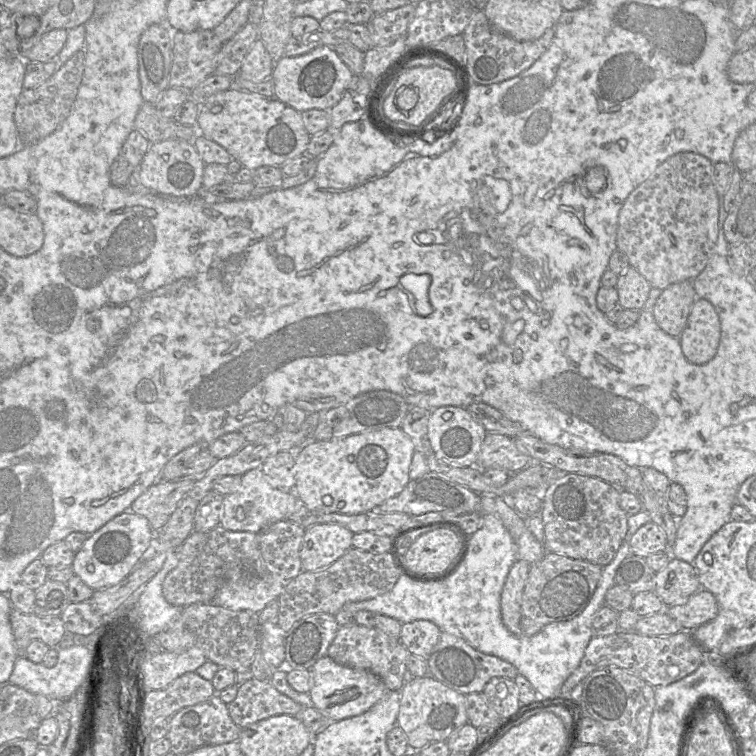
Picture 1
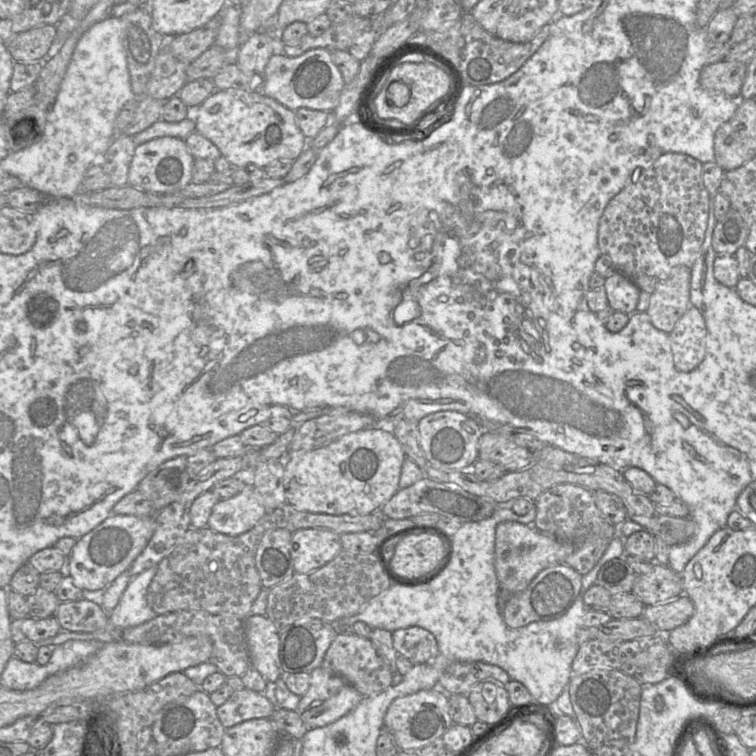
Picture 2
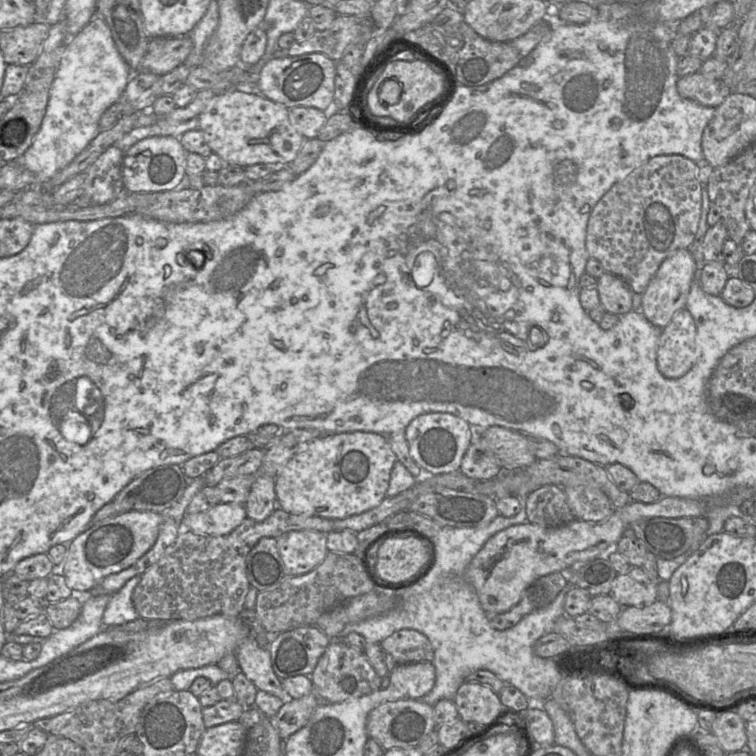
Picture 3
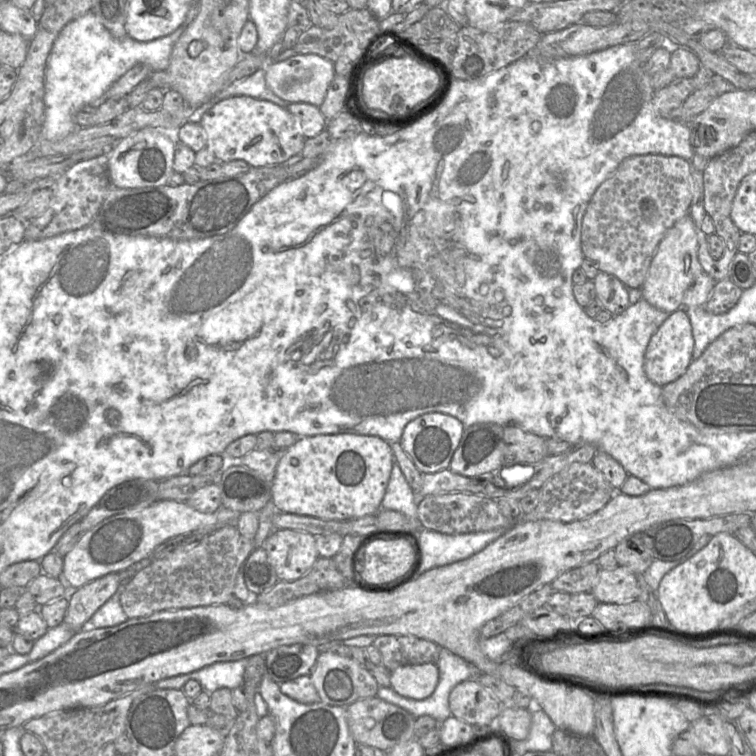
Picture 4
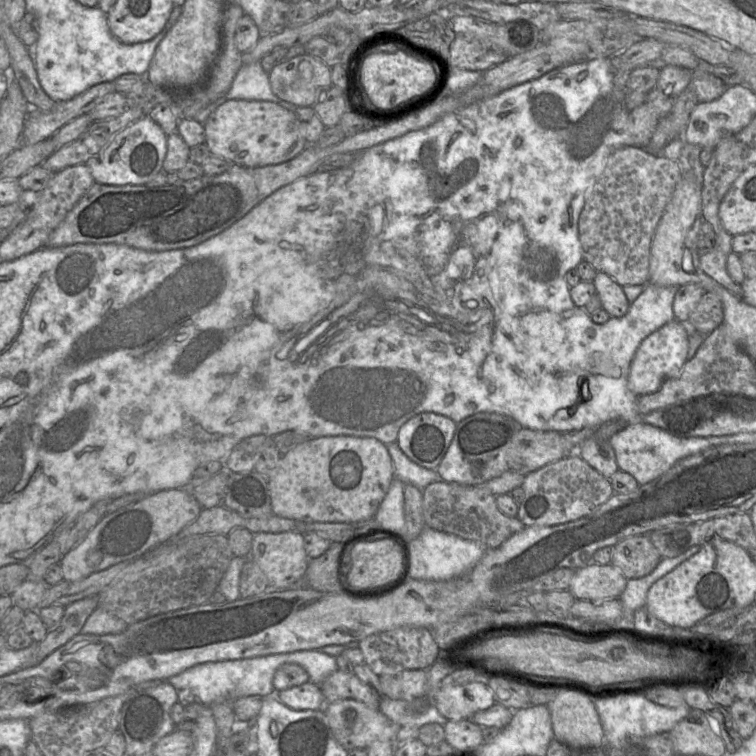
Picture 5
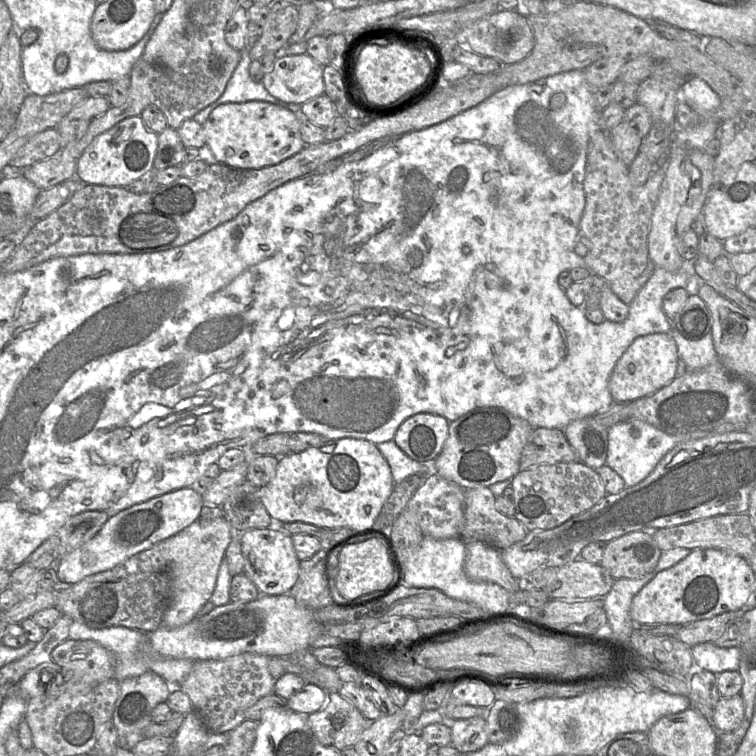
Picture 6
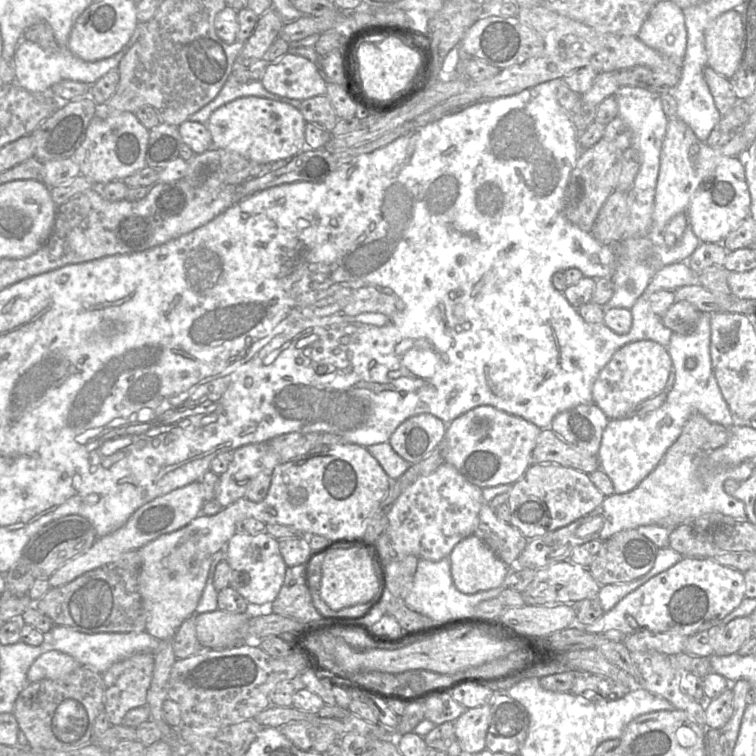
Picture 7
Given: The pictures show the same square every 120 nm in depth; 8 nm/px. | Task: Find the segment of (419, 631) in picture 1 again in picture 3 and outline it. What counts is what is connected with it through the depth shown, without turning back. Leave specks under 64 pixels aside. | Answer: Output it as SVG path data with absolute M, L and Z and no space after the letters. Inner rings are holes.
M401 629L380 642L397 664L432 662L434 650L430 640L423 633L413 629Z

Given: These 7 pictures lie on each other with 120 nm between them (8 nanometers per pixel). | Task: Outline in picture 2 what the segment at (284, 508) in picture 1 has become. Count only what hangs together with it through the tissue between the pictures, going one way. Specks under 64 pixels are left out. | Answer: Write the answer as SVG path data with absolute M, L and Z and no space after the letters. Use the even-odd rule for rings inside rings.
M248 480L247 486L239 494L228 499L219 500L213 507L207 527L218 533L238 536L251 530L267 513L268 510L260 502Z

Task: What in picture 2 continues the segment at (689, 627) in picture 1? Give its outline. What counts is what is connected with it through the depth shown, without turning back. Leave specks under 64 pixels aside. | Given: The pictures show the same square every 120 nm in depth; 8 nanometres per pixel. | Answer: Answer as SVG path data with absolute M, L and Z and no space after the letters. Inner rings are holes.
M682 593L672 600L645 606L641 617L655 625L659 631L671 631L687 622L693 613L693 602Z

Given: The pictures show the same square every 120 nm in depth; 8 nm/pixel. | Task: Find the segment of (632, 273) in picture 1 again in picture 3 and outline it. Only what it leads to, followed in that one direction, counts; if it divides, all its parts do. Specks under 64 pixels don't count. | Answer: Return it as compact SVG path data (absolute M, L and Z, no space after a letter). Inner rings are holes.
M605 272L597 279L600 305L607 313L622 316L632 311L633 291L619 277Z

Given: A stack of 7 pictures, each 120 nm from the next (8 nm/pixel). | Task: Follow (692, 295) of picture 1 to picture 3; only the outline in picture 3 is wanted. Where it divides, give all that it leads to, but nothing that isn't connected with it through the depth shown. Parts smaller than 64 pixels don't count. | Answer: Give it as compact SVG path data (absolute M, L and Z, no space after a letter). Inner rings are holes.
M690 248L676 251L661 263L642 294L640 311L651 324L660 329L665 328L673 316L685 308L692 282L697 276L697 267Z

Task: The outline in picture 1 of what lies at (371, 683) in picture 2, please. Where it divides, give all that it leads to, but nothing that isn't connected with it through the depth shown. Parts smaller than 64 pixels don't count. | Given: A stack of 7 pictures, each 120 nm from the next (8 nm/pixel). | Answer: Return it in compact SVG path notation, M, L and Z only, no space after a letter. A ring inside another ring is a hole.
M357 623L341 626L327 651L327 655L335 662L368 670L379 677L388 690L397 691L405 684L404 674L407 671L407 658L410 654L400 638L390 637L375 626L366 627Z

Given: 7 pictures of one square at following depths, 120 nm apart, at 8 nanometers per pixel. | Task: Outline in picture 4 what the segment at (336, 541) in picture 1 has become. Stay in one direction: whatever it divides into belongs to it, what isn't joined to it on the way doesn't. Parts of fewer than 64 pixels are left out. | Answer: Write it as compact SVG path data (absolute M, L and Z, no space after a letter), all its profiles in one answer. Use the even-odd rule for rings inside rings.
M292 529L274 530L263 542L280 581L303 577L319 558L315 536Z

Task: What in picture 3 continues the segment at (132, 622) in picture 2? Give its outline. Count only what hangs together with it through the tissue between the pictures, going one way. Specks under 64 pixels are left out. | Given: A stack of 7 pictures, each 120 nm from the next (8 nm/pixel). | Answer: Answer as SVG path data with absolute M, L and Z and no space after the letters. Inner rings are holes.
M141 575L131 578L111 595L102 617L104 627L122 625L139 618L132 602L132 594L140 579Z

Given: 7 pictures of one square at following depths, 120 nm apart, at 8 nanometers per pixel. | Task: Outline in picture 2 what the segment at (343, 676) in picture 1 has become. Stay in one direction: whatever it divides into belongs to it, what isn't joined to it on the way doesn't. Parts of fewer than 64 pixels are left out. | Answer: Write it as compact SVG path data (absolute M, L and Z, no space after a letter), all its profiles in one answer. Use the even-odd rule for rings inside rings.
M317 667L310 674L310 687L295 709L309 729L338 720L353 710L364 697L326 667Z

